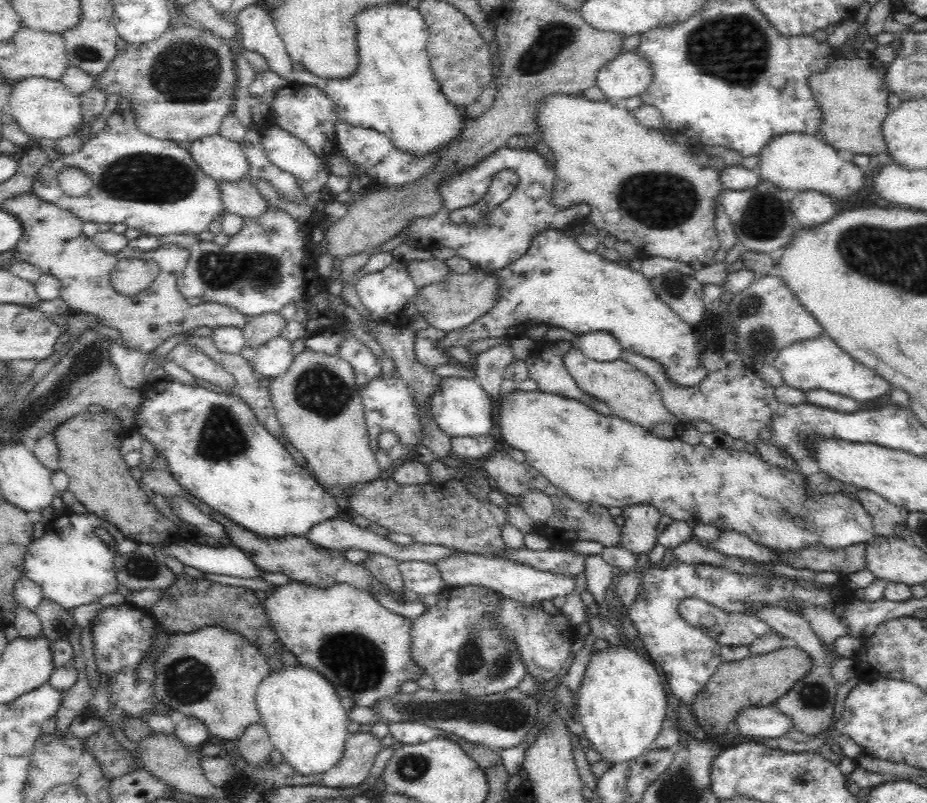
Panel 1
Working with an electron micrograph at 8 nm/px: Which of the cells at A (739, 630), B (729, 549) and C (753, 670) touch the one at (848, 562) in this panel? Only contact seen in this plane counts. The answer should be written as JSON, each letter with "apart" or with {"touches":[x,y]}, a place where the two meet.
{"A":"apart","B":{"touches":[775,554]},"C":"apart"}

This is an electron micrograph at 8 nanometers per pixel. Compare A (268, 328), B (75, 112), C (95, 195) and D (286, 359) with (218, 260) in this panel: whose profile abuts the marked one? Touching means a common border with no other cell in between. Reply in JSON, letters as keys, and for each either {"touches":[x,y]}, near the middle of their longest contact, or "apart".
{"A":{"touches":[277,313]},"B":"apart","C":{"touches":[166,234]},"D":{"touches":[286,338]}}

